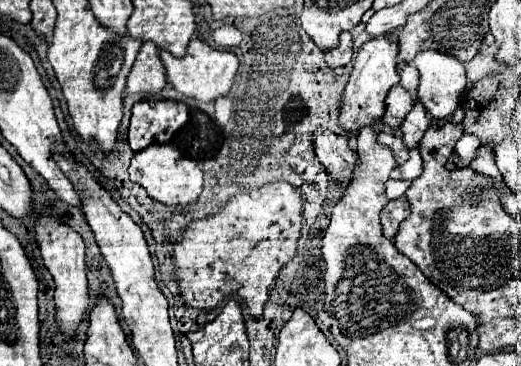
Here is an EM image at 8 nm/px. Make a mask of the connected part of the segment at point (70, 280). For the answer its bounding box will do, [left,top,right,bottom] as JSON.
[36,216,90,338]

